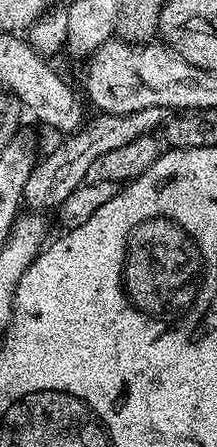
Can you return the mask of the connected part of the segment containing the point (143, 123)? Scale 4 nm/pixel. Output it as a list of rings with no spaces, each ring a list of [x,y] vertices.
[[[143,107],[143,111],[131,111],[127,115],[118,113],[101,113],[93,122],[90,120],[84,124],[76,133],[61,139],[61,142],[49,153],[45,162],[38,164],[27,179],[24,208],[29,211],[55,211],[75,191],[75,187],[85,184],[87,170],[91,163],[99,159],[99,155],[107,155],[107,151],[116,151],[131,143],[136,137],[148,137],[156,134],[170,120],[170,110],[163,107]]]

